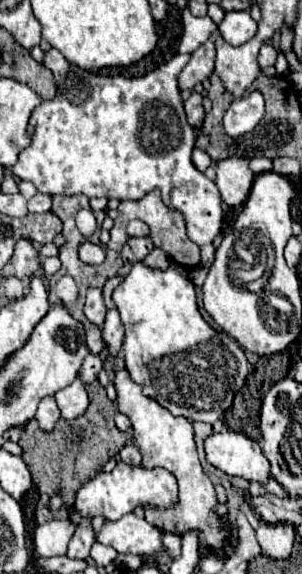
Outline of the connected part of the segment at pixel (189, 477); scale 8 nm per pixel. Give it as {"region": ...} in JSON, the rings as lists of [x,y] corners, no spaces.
{"region":[[[121,369],[115,373],[115,387],[117,387],[117,407],[133,423],[135,441],[143,453],[141,465],[143,467],[165,467],[167,471],[171,471],[177,477],[177,483],[179,483],[179,503],[165,511],[145,507],[145,519],[163,533],[183,535],[187,531],[197,531],[199,547],[203,547],[205,551],[223,553],[233,543],[233,535],[231,535],[229,527],[223,523],[223,519],[213,513],[213,509],[217,505],[217,495],[215,495],[213,483],[201,469],[191,421],[187,421],[185,417],[173,417],[157,401],[145,397],[143,389],[135,381],[129,379],[127,369]]]}

